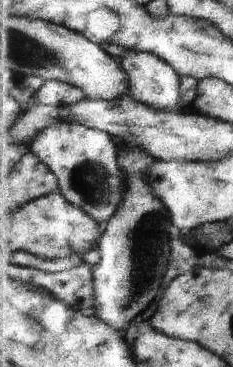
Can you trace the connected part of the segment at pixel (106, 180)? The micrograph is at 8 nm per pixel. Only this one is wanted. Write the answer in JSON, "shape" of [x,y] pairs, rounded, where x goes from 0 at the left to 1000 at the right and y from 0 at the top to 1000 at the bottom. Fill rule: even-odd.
{"shape":[[[258,332],[249,343],[206,343],[163,360],[129,406],[253,482],[270,531],[378,578],[421,610],[464,608],[506,578],[545,518],[545,480],[515,458],[515,414],[472,360],[339,332]]]}

